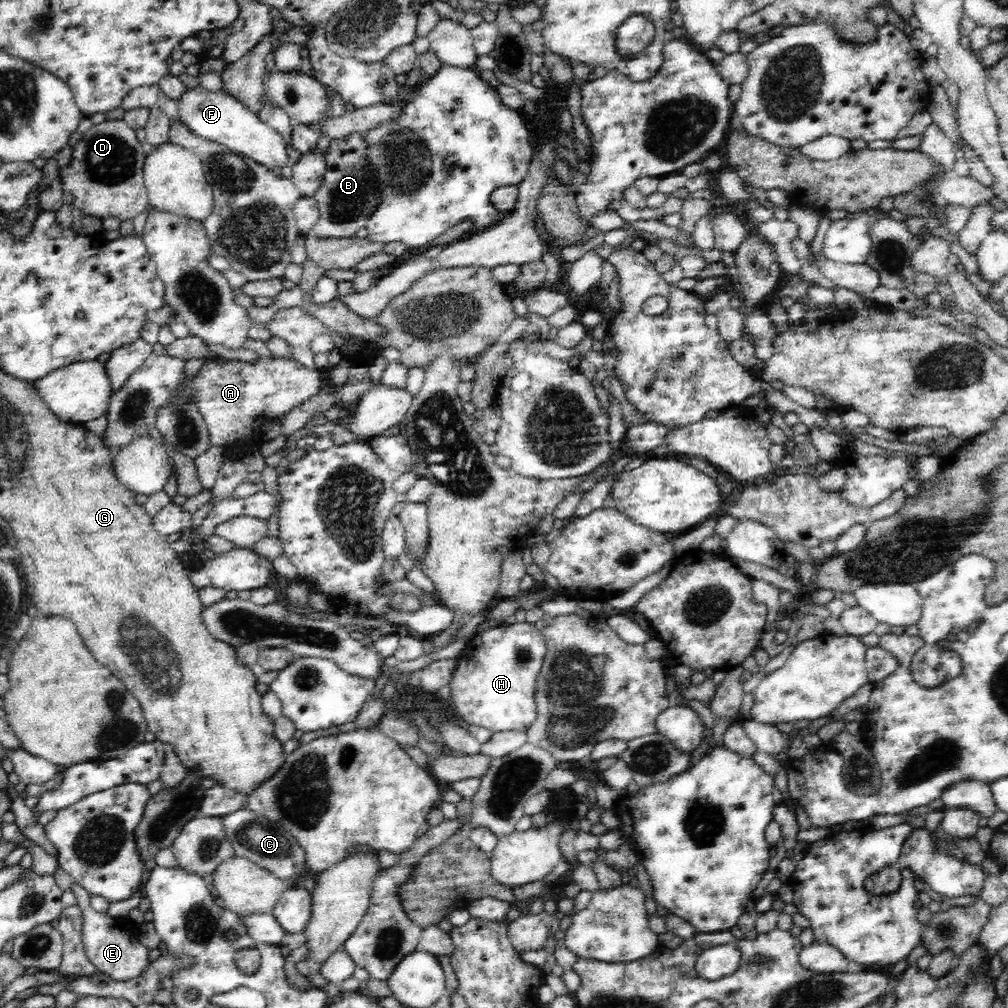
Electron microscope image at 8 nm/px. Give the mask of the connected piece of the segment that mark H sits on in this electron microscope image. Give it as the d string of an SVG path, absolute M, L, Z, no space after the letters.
M528 622L498 625L476 634L458 657L455 672L448 683L449 702L463 725L474 724L488 728L493 733L504 731L528 731L537 718L537 679L547 656L543 635Z

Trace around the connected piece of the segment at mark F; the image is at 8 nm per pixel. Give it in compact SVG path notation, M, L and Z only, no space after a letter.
M200 86L188 89L179 97L177 103L181 118L179 122L182 122L191 134L214 141L230 149L231 152L249 157L270 169L284 168L290 162L289 144L286 143L282 134L275 131L269 124L262 122L257 113L248 110L237 98L226 94L223 90L208 91Z

